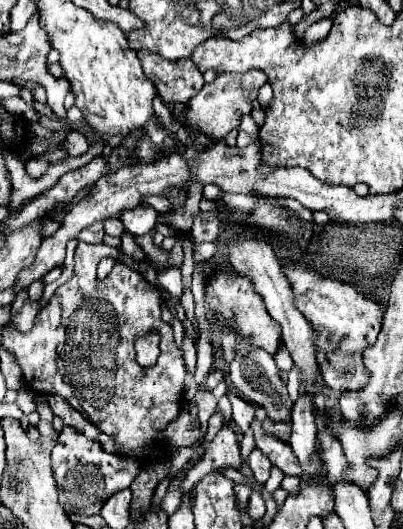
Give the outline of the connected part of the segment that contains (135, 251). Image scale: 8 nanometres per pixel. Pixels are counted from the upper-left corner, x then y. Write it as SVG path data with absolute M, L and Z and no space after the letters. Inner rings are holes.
M125 232L125 234L121 236L121 248L123 248L123 252L125 252L125 254L129 254L131 258L135 258L135 260L145 260L145 254L143 254L141 246L135 242L133 234Z

